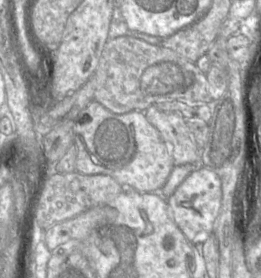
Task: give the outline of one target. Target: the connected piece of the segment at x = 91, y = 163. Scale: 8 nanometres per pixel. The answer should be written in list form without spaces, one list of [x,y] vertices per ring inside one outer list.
[[[91,101],[76,117],[73,123],[73,144],[77,149],[75,170],[81,174],[104,174],[115,179],[124,188],[138,192],[159,192],[167,182],[174,167],[168,144],[160,132],[148,122],[142,111],[115,114],[97,101]]]

